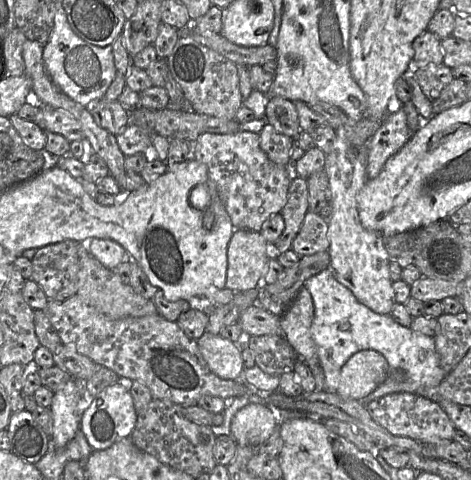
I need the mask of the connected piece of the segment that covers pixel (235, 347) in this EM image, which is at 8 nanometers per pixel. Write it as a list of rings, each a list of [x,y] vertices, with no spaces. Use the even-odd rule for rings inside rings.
[[[208,332],[197,342],[203,359],[215,375],[228,380],[243,379],[245,366],[240,344]]]

